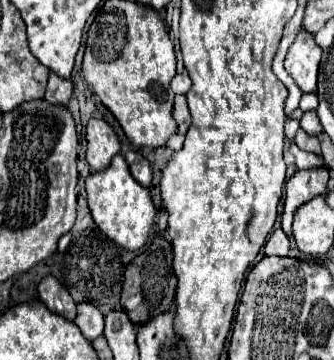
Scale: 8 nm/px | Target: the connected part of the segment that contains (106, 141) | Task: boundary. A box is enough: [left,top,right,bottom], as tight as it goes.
[86,119,120,171]

